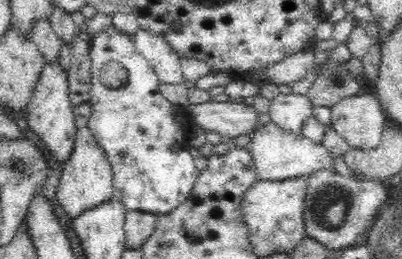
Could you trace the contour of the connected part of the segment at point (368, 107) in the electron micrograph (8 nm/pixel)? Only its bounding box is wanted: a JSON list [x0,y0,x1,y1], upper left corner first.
[331,93,386,150]

